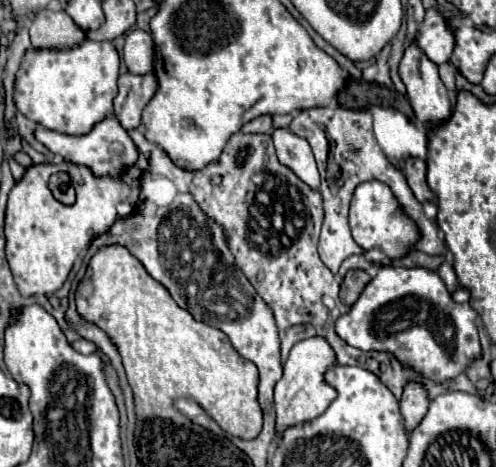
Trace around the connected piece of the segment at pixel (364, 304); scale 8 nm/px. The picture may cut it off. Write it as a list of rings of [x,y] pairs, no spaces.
[[[380,267],[378,275],[366,285],[360,299],[352,305],[350,313],[342,315],[336,321],[336,333],[348,345],[358,347],[362,351],[388,351],[400,361],[414,367],[414,371],[438,383],[454,379],[466,369],[470,359],[480,355],[476,311],[470,307],[470,303],[452,301],[446,283],[440,279],[440,275],[424,267]]]

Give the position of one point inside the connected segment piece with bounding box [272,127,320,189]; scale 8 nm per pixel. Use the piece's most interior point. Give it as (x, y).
(294, 152)

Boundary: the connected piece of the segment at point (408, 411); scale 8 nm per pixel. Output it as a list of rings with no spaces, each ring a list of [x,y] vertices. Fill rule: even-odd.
[[[408,381],[408,385],[404,387],[404,395],[400,399],[400,411],[408,431],[412,431],[422,421],[424,413],[428,411],[428,405],[430,405],[430,399],[428,399],[426,387],[422,383]]]

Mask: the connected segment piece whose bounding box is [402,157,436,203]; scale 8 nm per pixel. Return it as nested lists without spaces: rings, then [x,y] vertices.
[[[408,157],[404,161],[404,177],[412,189],[412,193],[416,195],[416,199],[420,203],[424,201],[434,201],[434,193],[426,183],[426,161],[424,159],[416,159],[416,157]]]

